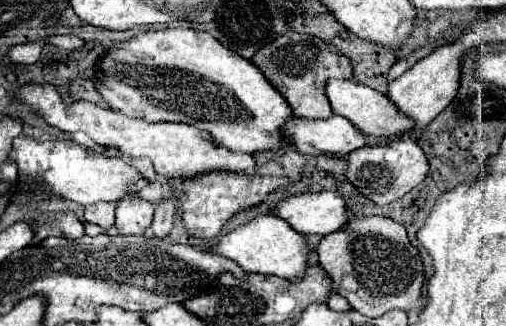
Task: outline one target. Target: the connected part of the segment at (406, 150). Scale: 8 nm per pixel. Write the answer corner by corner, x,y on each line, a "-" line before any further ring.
412,137
398,139
388,145
366,145
344,157
346,161
346,179
370,201
376,205
388,205
404,197
410,189
420,185
428,173
426,155

